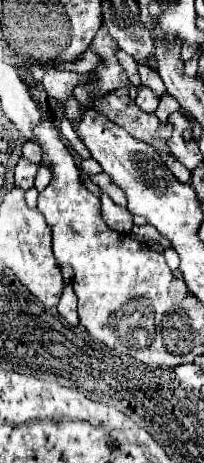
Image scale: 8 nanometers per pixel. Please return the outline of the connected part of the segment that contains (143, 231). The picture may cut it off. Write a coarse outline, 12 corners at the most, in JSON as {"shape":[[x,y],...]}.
{"shape":[[150,224],[134,225],[130,235],[140,243],[159,242],[171,248]]}

